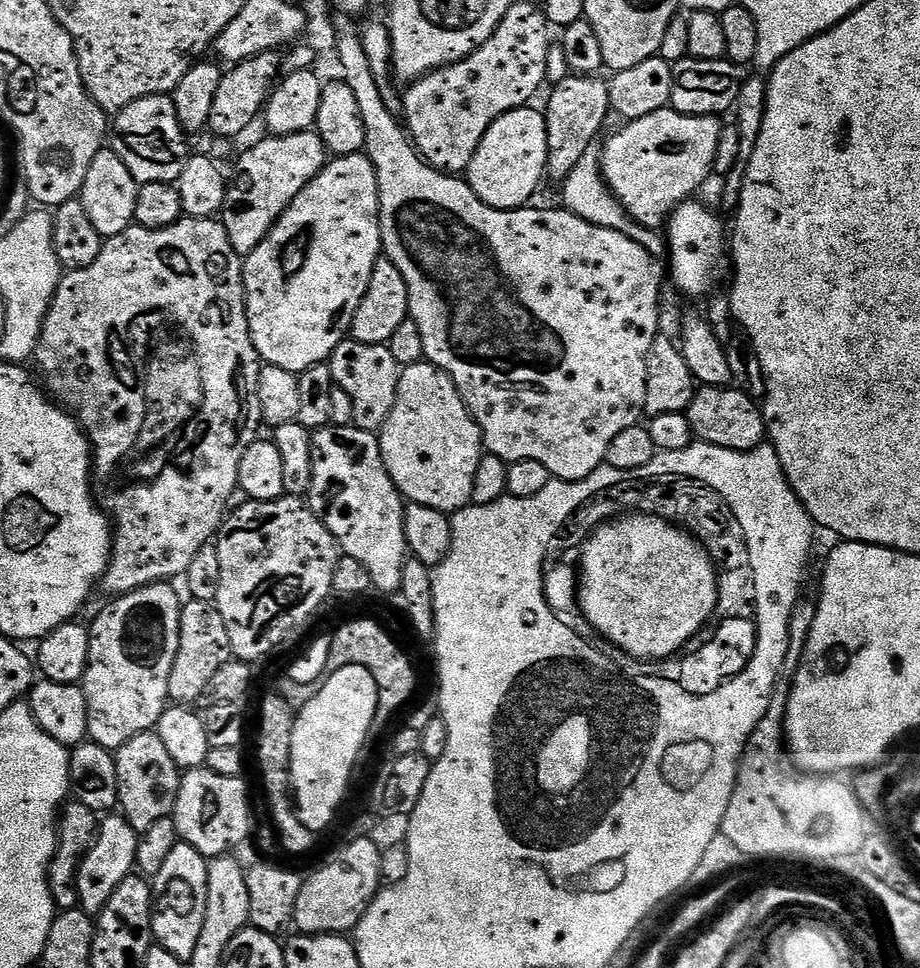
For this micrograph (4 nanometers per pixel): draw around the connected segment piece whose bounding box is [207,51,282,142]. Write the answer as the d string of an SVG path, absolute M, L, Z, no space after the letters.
M279 51L263 52L254 58L233 64L221 75L218 82L218 94L214 98L214 107L210 110L209 133L221 136L224 140L235 141L246 130L246 126L257 123L263 113L268 97L278 80L278 69L282 56Z

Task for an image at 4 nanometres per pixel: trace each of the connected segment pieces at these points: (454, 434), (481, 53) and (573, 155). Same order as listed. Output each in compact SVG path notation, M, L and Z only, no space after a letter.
M417 362L401 371L394 406L378 433L382 462L405 501L451 514L469 507L474 490L474 470L485 451L484 438L474 417L468 413L452 379L435 364Z
M513 3L512 8L502 18L502 22L495 25L491 29L492 37L489 35L485 39L482 46L478 46L478 50L474 50L474 54L470 54L466 58L462 58L458 62L448 64L444 68L437 68L428 73L426 76L421 76L419 80L407 85L408 93L403 93L403 111L402 120L406 125L406 131L416 149L433 168L437 168L439 172L445 174L464 174L467 173L470 162L474 158L474 150L478 150L478 142L482 142L482 138L486 134L486 130L490 130L492 123L498 118L502 118L502 114L506 114L515 108L525 107L536 96L536 91L544 84L544 79L548 76L548 32L550 33L550 25L548 20L539 7L536 8L532 4Z
M567 75L566 79L560 81L553 90L547 106L544 106L547 136L547 166L545 173L550 180L552 178L557 182L562 182L568 177L579 163L580 158L595 143L594 138L601 130L607 114L611 113L608 84L599 80L597 77Z

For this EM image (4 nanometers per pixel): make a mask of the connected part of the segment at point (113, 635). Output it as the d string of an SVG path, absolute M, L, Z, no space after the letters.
M168 582L148 584L137 592L117 596L90 624L90 658L82 681L88 707L88 740L109 750L121 748L130 738L152 732L169 707L168 683L174 654L178 654L182 599Z

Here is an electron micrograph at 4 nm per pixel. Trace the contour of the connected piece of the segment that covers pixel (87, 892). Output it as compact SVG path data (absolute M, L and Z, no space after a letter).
M108 814L101 819L100 829L96 832L96 840L92 843L91 850L84 855L84 860L76 875L76 898L83 912L93 918L99 917L106 902L110 902L110 894L114 894L114 890L122 886L127 876L133 875L139 841L137 829L125 820L123 815Z

